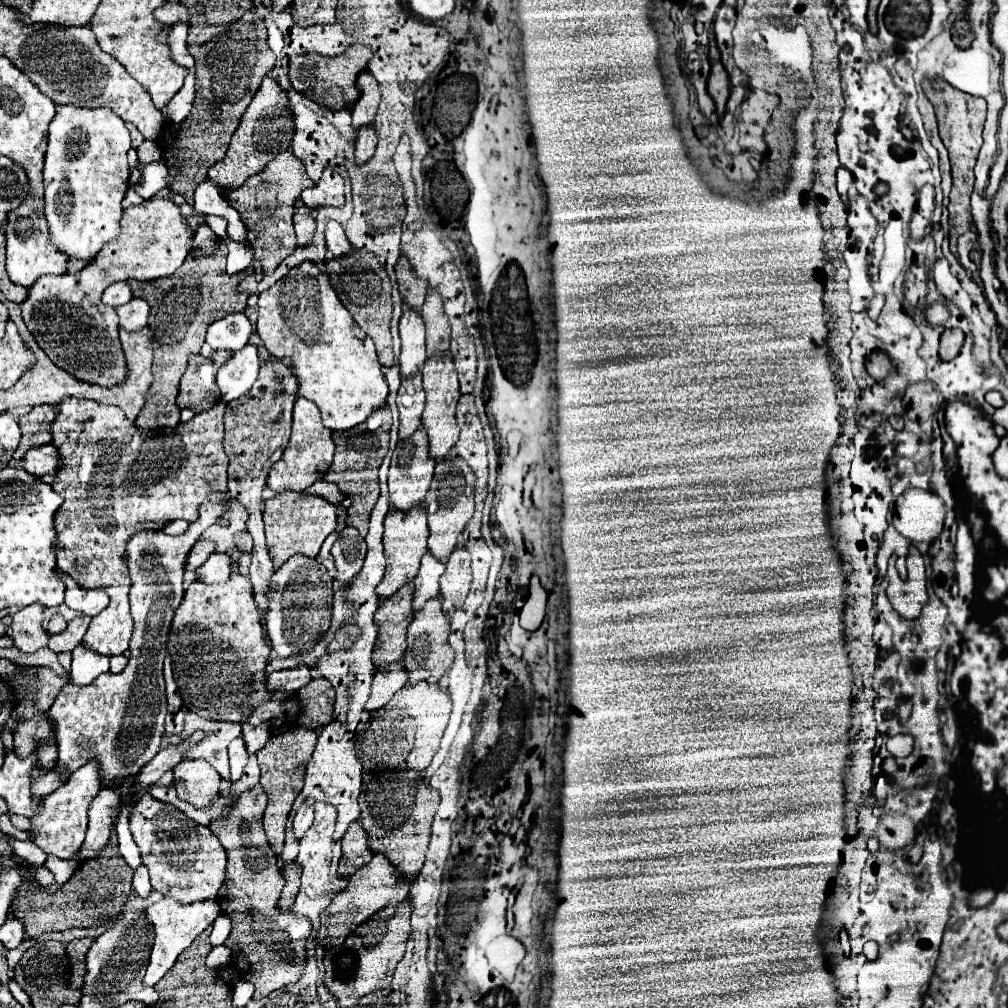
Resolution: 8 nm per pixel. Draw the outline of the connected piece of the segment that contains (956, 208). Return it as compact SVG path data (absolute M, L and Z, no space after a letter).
M925 78L921 82L925 96L929 98L929 102L935 106L937 112L937 120L939 120L939 136L945 144L945 148L949 150L949 158L951 158L951 176L953 176L953 190L949 194L949 238L951 238L951 248L957 248L957 238L965 232L971 230L971 210L969 210L969 196L973 190L973 166L979 154L979 148L983 144L981 138L981 130L983 130L983 122L985 122L985 100L965 94L957 88L953 88L951 84L947 84L941 78Z

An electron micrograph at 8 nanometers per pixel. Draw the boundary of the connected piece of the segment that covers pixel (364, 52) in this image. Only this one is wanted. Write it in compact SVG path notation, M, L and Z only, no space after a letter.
M353 44L349 46L343 54L339 56L319 56L319 52L305 52L305 54L295 54L289 60L289 80L291 86L307 96L309 100L317 102L319 106L331 108L331 110L341 110L341 108L351 108L355 100L359 98L359 90L355 86L355 80L359 72L367 68L367 62L371 60L371 48Z

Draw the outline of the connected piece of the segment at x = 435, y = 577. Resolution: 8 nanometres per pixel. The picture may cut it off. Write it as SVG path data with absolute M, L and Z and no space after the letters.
M429 552L421 558L421 568L419 574L415 576L415 598L413 598L413 608L421 610L427 600L435 598L439 594L439 578L445 572L445 562L435 560Z

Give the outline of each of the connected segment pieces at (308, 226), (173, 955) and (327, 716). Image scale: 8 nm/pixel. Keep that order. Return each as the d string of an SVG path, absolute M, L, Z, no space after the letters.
M299 204L295 208L293 222L295 222L295 232L297 232L297 244L299 246L311 244L313 234L315 234L315 218L311 216L311 210L305 204Z
M161 898L159 902L153 902L147 908L147 914L151 916L153 926L155 926L155 944L153 944L153 950L151 950L151 958L149 958L149 966L147 966L147 974L143 978L143 984L153 986L153 984L157 984L157 980L161 980L171 970L171 966L175 964L177 956L185 948L189 948L191 942L207 926L213 924L213 920L221 914L221 908L219 908L219 900L217 898L199 900L199 902L193 902L193 904L179 904L177 900Z
M317 678L299 690L299 700L303 704L297 724L307 730L317 730L333 720L335 690L329 680Z

